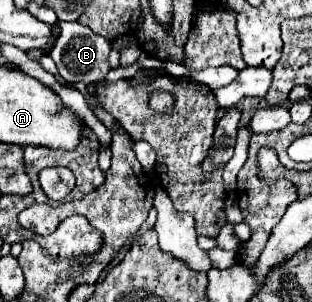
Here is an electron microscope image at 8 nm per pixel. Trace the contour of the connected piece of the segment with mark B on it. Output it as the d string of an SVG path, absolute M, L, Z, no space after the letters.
M60 22L60 36L54 48L50 50L50 58L56 62L60 78L66 82L84 82L84 84L94 84L106 78L110 70L108 54L110 54L110 42L94 34L92 28L80 22Z

